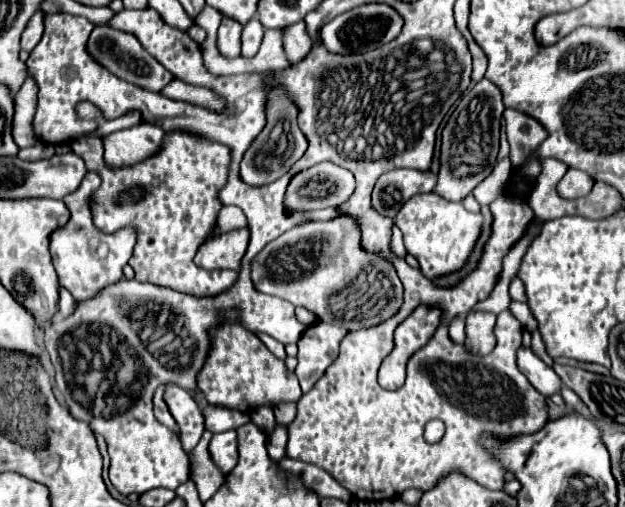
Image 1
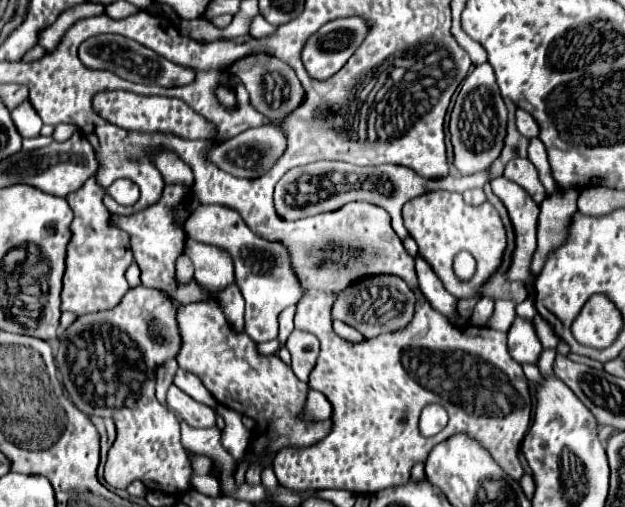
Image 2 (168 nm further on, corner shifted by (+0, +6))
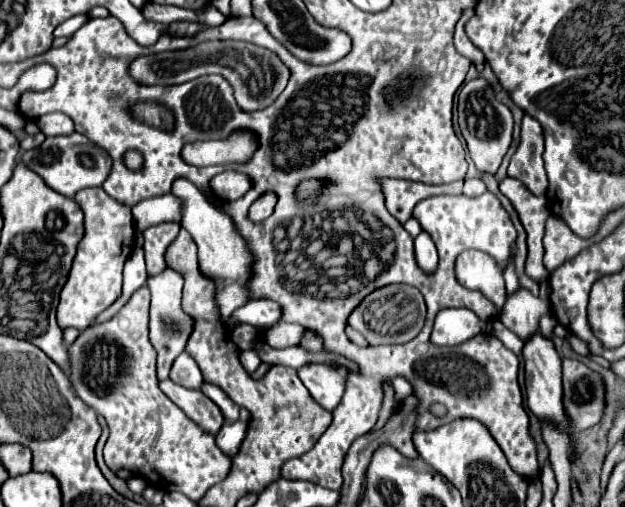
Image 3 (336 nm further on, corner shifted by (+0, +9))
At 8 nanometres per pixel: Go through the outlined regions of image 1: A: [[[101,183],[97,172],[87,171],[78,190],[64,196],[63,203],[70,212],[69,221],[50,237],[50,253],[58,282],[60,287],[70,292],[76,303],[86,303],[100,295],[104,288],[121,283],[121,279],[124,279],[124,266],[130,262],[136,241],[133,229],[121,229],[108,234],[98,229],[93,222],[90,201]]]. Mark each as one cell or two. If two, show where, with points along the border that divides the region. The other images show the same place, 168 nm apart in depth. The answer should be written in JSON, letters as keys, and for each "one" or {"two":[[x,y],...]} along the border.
{"A":"one"}

